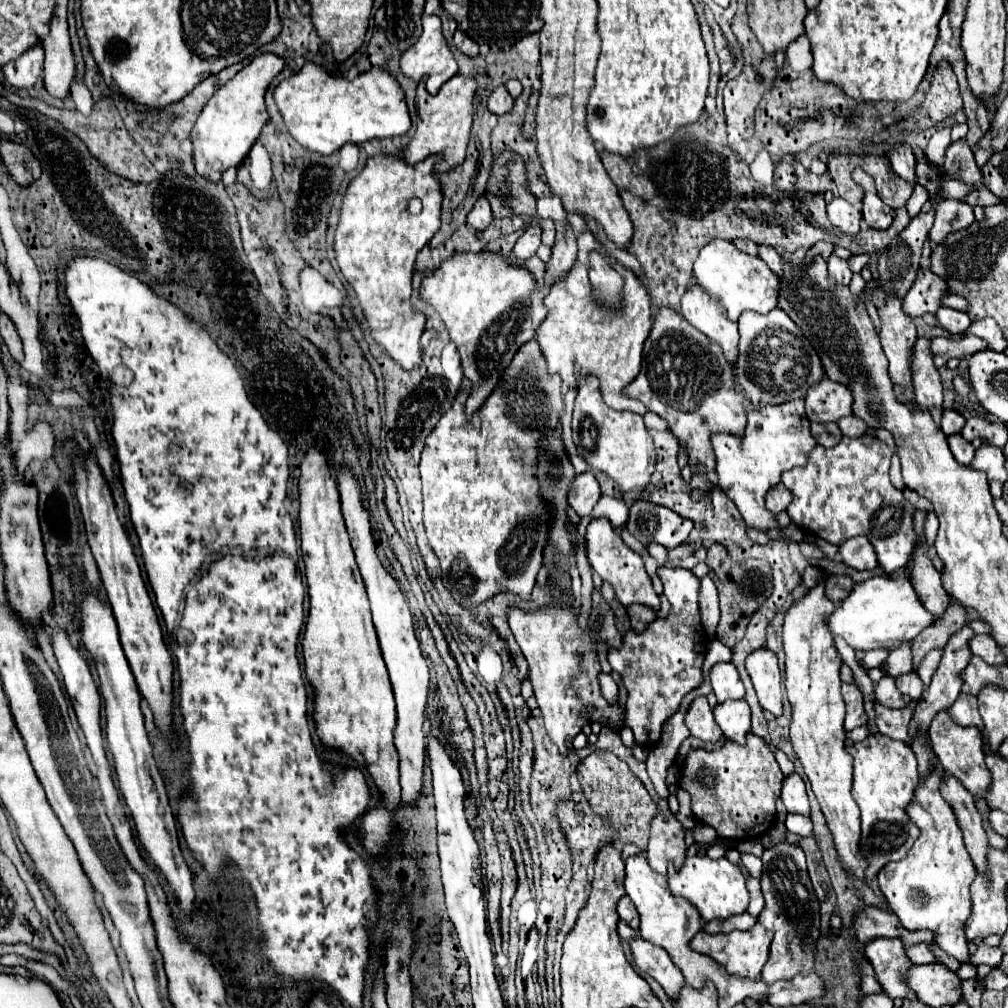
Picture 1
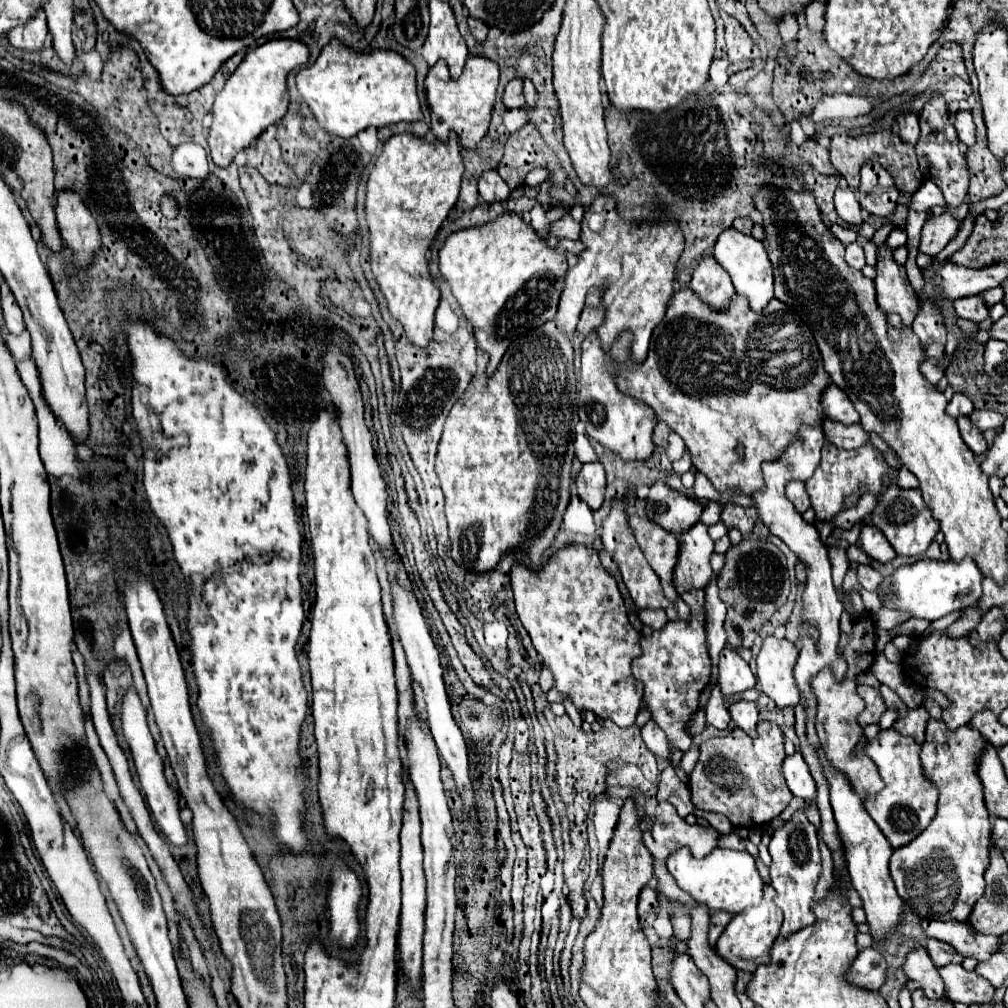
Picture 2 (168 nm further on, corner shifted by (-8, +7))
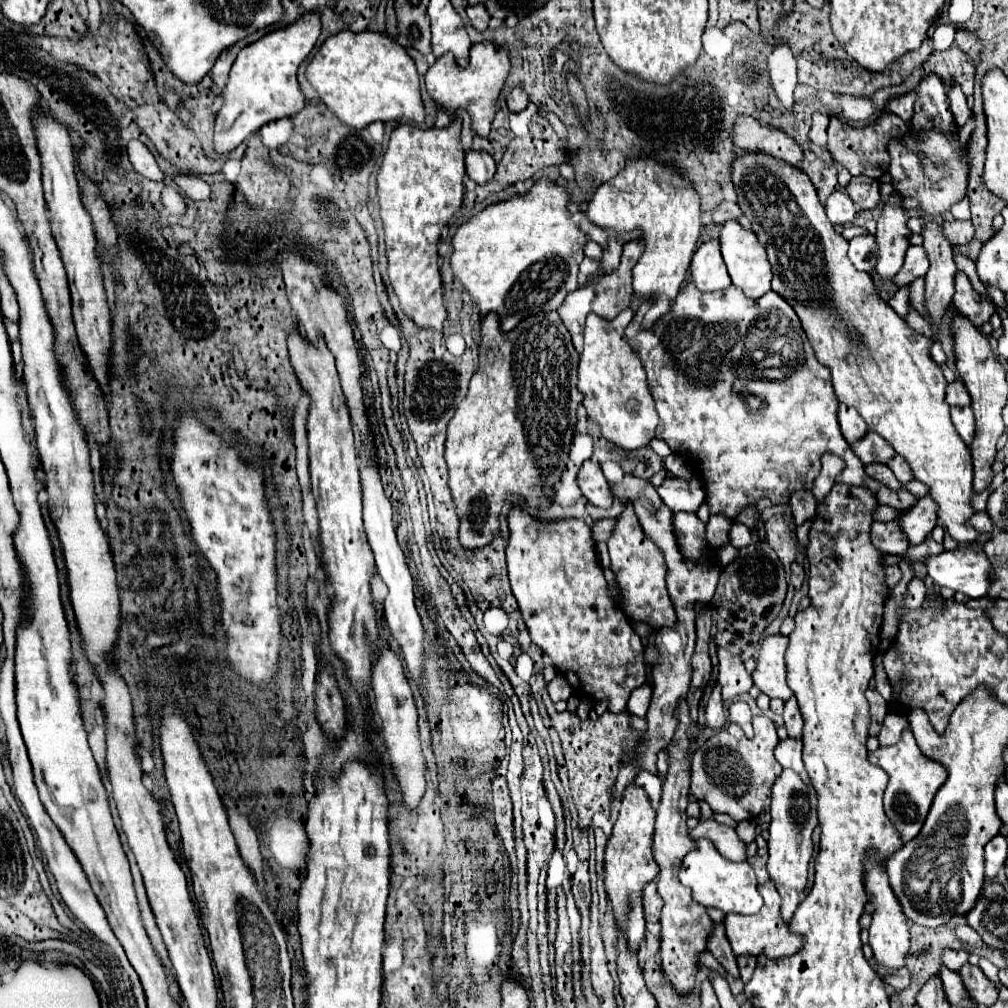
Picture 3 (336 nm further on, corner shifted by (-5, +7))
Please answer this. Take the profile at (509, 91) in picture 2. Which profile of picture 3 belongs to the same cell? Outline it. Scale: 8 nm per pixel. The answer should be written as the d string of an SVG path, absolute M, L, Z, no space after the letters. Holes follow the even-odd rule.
M515 87L507 99L507 105L509 105L509 111L511 113L519 113L527 107L529 99L527 99L527 93L521 89L521 87Z

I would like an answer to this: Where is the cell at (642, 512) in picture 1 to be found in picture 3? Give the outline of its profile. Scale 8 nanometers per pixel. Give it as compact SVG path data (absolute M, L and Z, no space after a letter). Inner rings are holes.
M693 475L691 479L681 479L681 477L673 477L673 479L665 479L663 485L657 489L661 501L673 511L687 511L687 513L695 513L699 509L699 505L705 501L705 489L703 489L703 481Z

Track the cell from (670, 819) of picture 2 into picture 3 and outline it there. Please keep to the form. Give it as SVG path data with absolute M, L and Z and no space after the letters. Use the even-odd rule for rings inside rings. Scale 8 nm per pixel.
M705 819L701 821L693 831L691 831L693 839L699 837L707 837L715 843L717 851L731 859L731 861L747 861L747 853L745 853L745 843L737 837L737 831L733 827L721 825L715 819Z

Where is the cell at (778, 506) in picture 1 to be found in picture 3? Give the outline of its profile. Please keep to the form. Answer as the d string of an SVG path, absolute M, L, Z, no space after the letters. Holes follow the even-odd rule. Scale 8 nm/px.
M795 491L791 495L791 507L793 507L793 519L797 525L805 523L807 519L813 519L817 513L817 499L811 495L811 491Z

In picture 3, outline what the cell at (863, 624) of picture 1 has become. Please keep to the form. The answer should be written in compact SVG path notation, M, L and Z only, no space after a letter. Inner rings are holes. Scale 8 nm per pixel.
M961 547L955 551L943 551L939 555L929 557L927 561L927 573L935 581L935 587L947 587L953 591L963 591L971 599L985 597L991 585L991 561L981 549L971 549L971 547Z

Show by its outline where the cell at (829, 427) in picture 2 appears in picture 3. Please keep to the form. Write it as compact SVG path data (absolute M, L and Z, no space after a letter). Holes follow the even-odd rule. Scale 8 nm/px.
M869 431L863 439L853 443L851 447L865 465L867 463L889 463L895 457L893 447L889 447L889 443L885 443L885 439L881 439L881 435L873 431Z

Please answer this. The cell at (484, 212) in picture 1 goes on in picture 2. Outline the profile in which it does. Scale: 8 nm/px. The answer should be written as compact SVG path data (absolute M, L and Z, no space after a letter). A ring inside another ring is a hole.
M484 171L484 175L478 181L478 191L486 203L504 201L510 195L510 187L504 183L498 171Z

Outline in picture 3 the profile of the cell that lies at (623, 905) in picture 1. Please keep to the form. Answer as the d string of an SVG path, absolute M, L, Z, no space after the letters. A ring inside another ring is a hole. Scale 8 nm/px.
M651 881L645 891L643 891L643 909L645 909L645 919L649 923L657 923L661 917L661 907L663 907L663 899L657 893L657 883Z

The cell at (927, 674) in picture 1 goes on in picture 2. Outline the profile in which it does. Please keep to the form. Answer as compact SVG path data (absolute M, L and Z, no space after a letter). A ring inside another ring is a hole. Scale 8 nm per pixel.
M968 609L968 611L962 615L962 619L958 619L956 623L952 623L952 625L948 627L948 637L956 639L956 637L968 635L968 633L978 625L980 619L982 619L982 615L980 615L976 609Z

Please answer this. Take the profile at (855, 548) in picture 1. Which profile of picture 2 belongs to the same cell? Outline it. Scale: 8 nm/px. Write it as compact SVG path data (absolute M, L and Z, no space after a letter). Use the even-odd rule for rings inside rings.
M862 527L860 531L860 539L858 539L858 547L874 561L878 563L886 563L892 561L896 557L894 549L890 547L888 539L884 539L884 535L876 529L876 527Z

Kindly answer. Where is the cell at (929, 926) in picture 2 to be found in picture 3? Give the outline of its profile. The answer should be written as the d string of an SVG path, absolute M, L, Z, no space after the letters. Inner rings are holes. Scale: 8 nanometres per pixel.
M959 925L959 927L955 927L955 931L957 931L957 937L963 939L963 941L973 943L973 945L983 945L981 937L979 937L971 927L967 927L967 925Z

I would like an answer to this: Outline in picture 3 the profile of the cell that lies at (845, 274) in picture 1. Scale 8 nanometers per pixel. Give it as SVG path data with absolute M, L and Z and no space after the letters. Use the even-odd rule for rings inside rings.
M859 235L849 241L849 259L859 271L873 271L877 265L877 243L873 235Z

